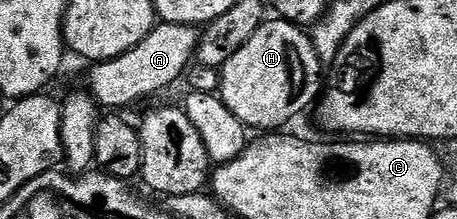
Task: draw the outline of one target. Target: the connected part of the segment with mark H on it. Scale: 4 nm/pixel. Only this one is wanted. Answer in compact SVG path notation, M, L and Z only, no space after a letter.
M280 19L266 20L255 35L221 66L221 102L245 124L246 130L281 131L323 92L323 64L313 46L312 36L302 26Z

